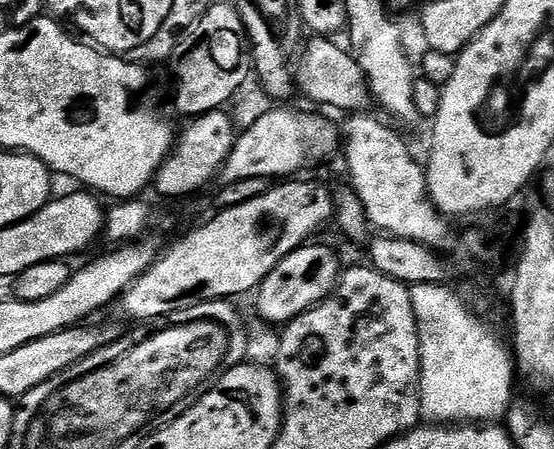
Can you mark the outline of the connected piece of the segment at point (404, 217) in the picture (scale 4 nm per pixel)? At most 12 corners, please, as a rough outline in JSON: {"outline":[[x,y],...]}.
{"outline":[[347,117],[350,183],[373,229],[448,244],[425,165],[394,129]]}

